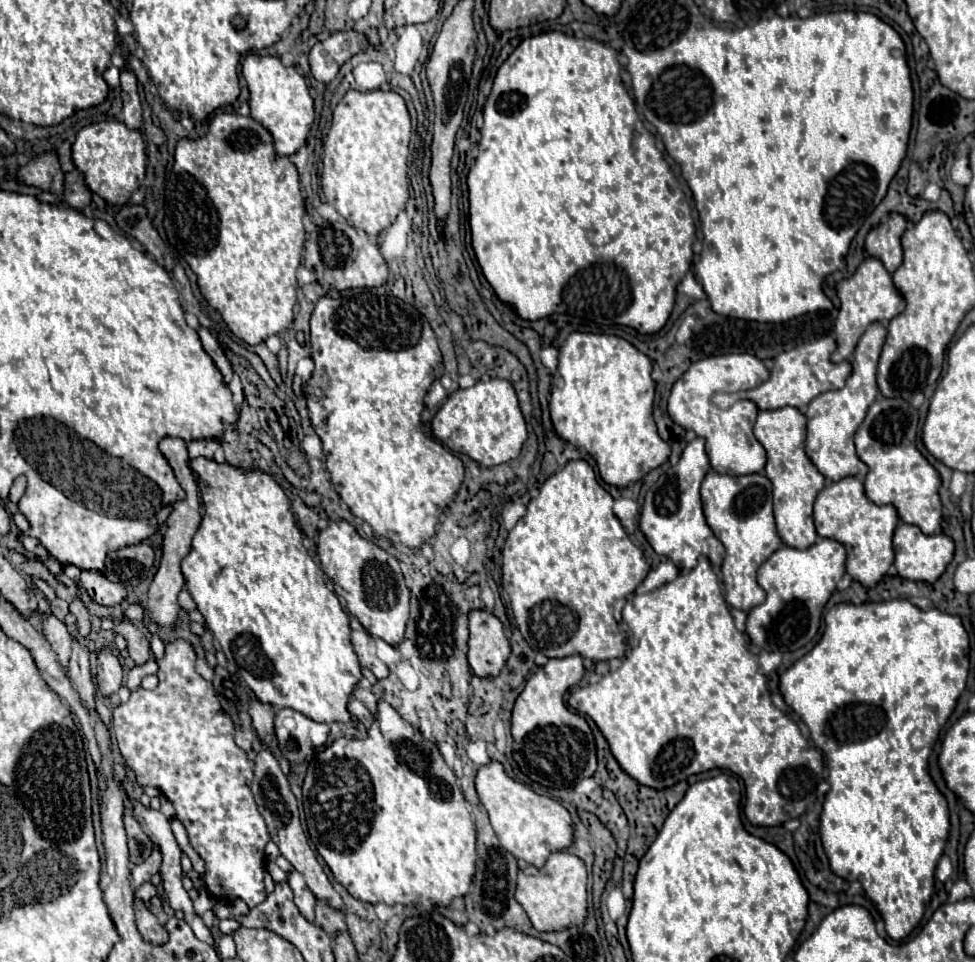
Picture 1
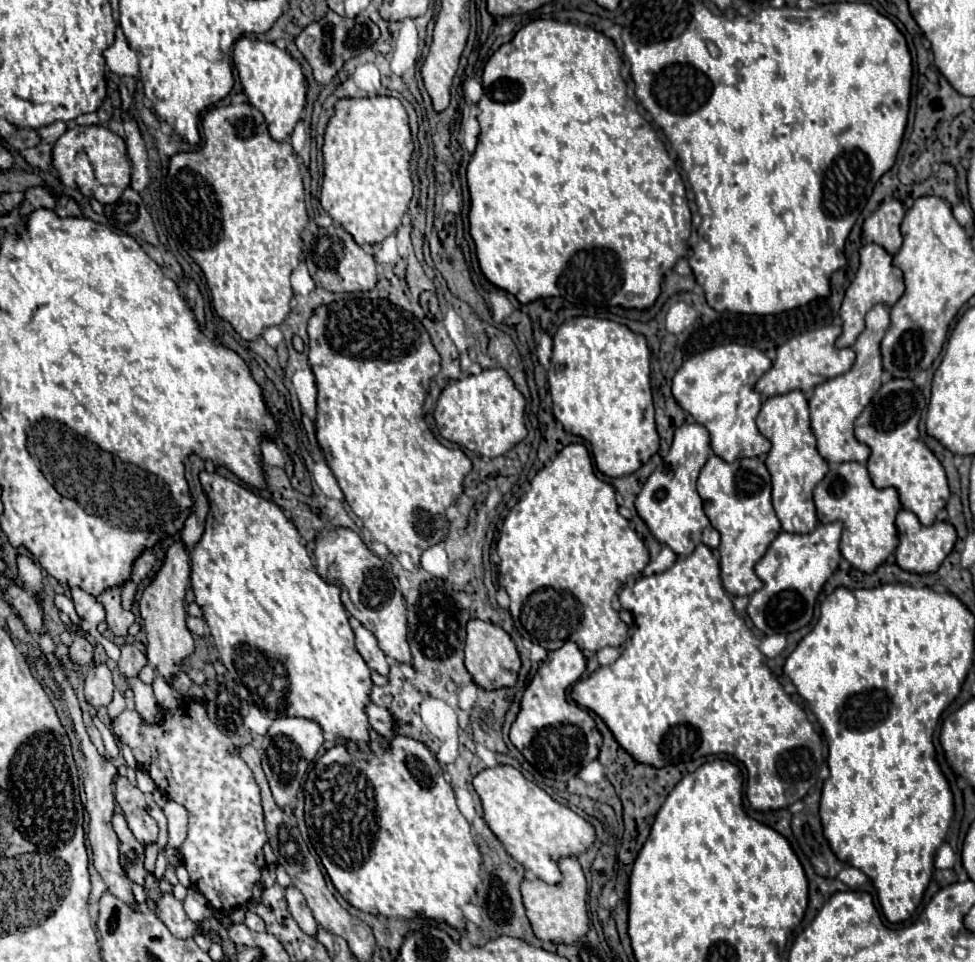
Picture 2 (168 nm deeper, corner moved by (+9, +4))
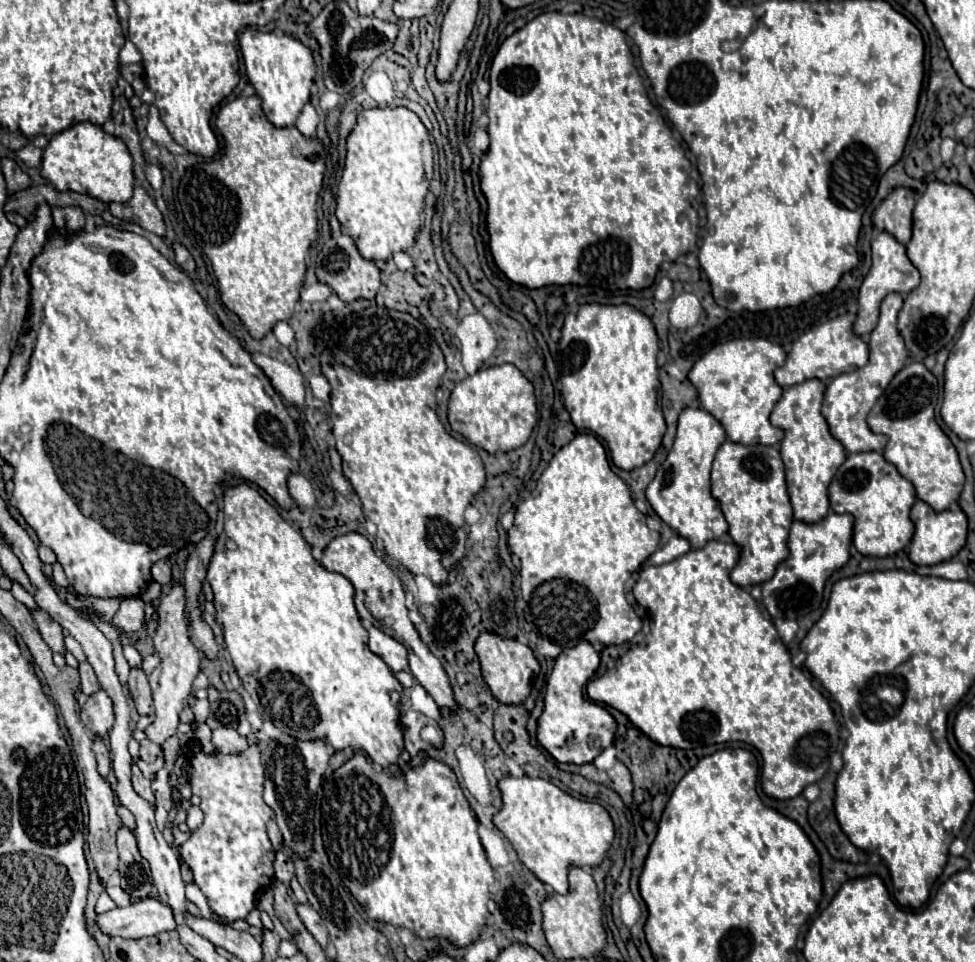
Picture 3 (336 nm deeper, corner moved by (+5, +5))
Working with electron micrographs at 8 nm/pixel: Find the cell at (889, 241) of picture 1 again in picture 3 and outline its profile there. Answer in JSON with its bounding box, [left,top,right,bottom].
[872,188,914,244]

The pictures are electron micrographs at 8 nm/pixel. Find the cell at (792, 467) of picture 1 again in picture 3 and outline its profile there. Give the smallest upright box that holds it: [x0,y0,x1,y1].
[770,380,846,524]

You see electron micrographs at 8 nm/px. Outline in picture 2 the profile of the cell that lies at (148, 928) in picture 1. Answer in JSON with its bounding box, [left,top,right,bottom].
[50,657,136,909]

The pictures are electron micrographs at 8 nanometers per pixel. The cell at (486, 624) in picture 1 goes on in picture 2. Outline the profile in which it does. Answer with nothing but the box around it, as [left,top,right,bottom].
[466,619,520,689]

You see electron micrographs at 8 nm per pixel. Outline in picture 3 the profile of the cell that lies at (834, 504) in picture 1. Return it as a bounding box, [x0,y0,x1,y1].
[828,454,916,558]

